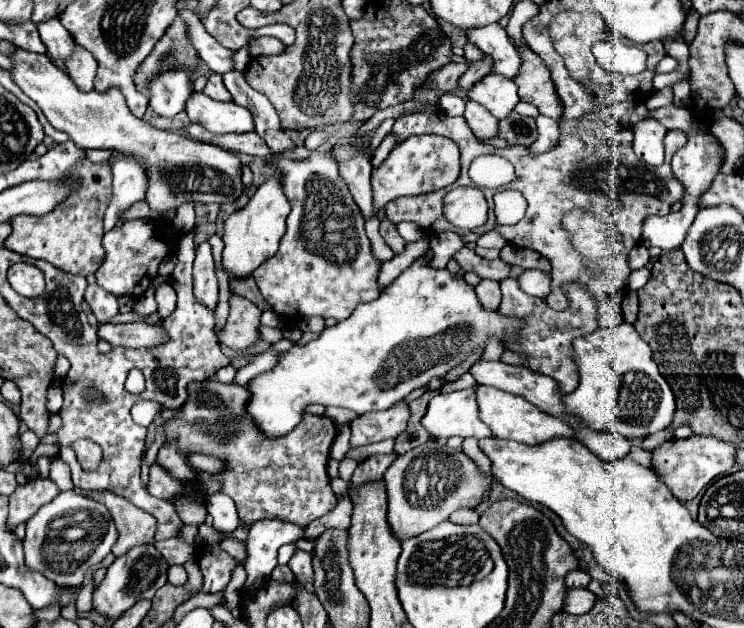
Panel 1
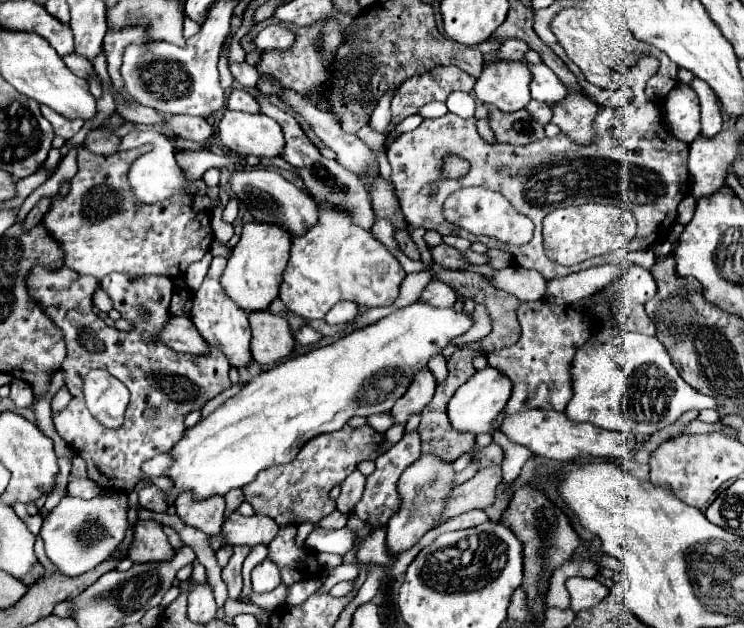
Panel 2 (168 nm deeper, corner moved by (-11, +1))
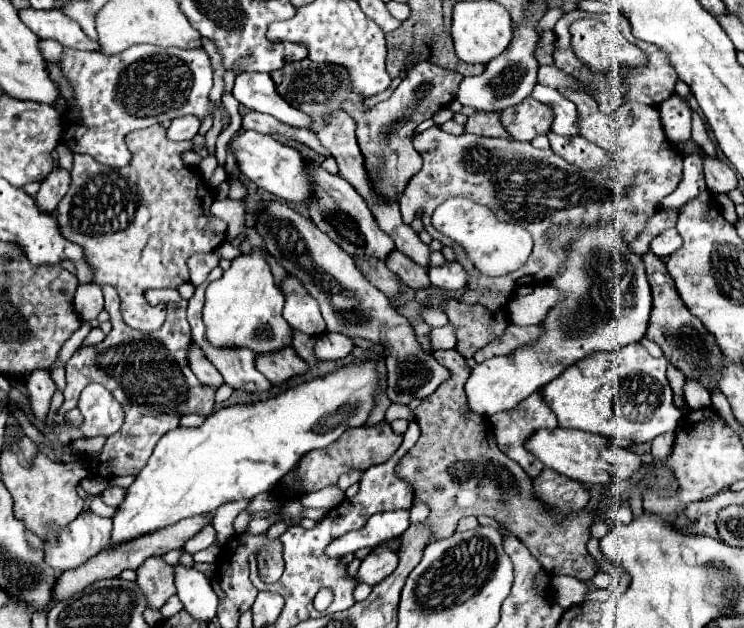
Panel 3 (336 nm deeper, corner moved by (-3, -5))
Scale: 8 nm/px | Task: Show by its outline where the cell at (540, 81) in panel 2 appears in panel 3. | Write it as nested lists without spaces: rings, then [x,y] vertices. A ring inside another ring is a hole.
[[[537,84],[533,94],[535,100],[547,104],[553,112],[555,112],[555,122],[551,126],[551,130],[559,136],[579,136],[579,116],[577,116],[577,108],[571,100],[567,100],[559,90],[553,90],[549,86]]]

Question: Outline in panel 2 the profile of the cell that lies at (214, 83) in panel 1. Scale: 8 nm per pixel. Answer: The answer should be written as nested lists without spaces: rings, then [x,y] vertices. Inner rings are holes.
[[[237,88],[237,90],[233,90],[229,94],[227,108],[231,108],[231,110],[243,110],[243,112],[259,112],[259,106],[257,106],[255,98],[249,92],[241,90],[241,88]]]

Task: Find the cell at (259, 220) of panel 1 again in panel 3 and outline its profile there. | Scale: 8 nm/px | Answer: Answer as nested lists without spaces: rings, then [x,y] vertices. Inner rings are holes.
[[[263,250],[251,256],[239,256],[219,282],[211,282],[205,296],[203,322],[205,340],[215,348],[249,348],[257,354],[269,354],[291,346],[293,330],[283,320],[283,294],[275,286]]]

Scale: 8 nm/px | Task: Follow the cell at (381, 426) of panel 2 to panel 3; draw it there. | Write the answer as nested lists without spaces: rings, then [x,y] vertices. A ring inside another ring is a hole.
[[[391,404],[391,406],[387,408],[385,420],[387,420],[387,422],[393,422],[393,420],[397,420],[397,418],[413,420],[415,416],[413,416],[413,412],[411,412],[411,408],[409,408],[409,406],[405,406],[405,404]]]

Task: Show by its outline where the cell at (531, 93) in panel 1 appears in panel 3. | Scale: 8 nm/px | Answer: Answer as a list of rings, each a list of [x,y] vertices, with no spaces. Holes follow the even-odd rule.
[[[549,132],[547,138],[551,142],[551,150],[569,164],[583,170],[607,170],[607,154],[587,138],[577,136],[575,140],[567,140],[553,132]]]

